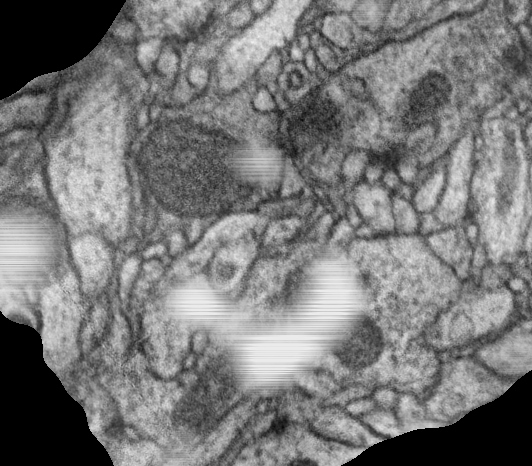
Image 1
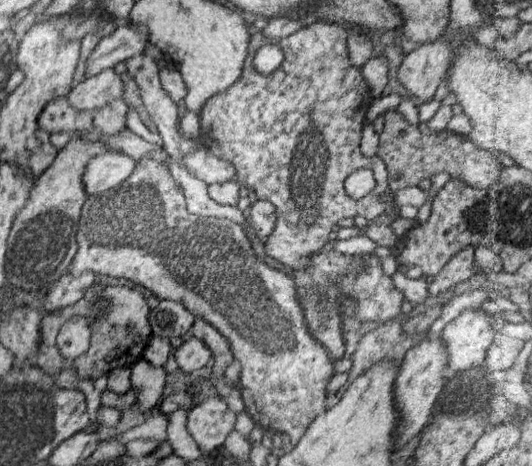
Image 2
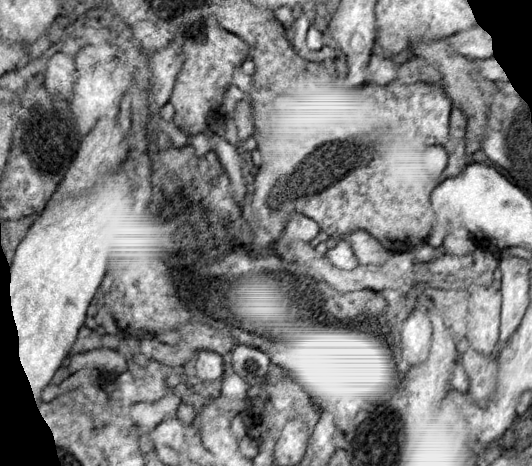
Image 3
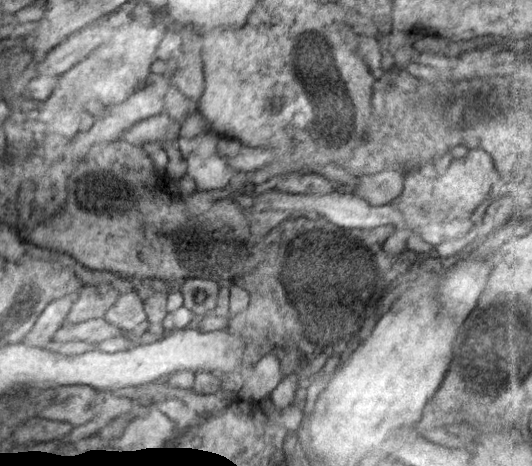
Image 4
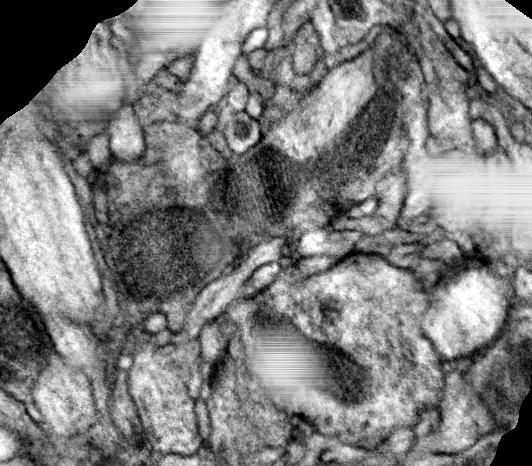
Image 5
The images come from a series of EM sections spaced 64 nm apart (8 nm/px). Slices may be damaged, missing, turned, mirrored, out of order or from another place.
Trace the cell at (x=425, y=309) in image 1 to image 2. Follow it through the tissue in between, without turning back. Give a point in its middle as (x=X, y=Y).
(x=295, y=140)

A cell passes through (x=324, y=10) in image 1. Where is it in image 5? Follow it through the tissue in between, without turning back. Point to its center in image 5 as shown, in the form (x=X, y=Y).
(x=298, y=11)

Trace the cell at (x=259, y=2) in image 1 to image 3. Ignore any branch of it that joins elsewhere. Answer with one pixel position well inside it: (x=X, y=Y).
(x=185, y=412)

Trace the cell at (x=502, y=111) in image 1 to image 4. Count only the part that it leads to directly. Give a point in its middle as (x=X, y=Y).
(x=34, y=126)

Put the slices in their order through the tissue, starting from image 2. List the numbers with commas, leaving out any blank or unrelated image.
2, 3, 5, 4, 1

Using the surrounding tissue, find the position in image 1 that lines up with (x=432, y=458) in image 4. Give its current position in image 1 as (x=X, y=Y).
(x=6, y=115)

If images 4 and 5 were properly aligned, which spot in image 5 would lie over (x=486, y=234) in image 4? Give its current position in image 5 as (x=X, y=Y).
(x=115, y=402)

